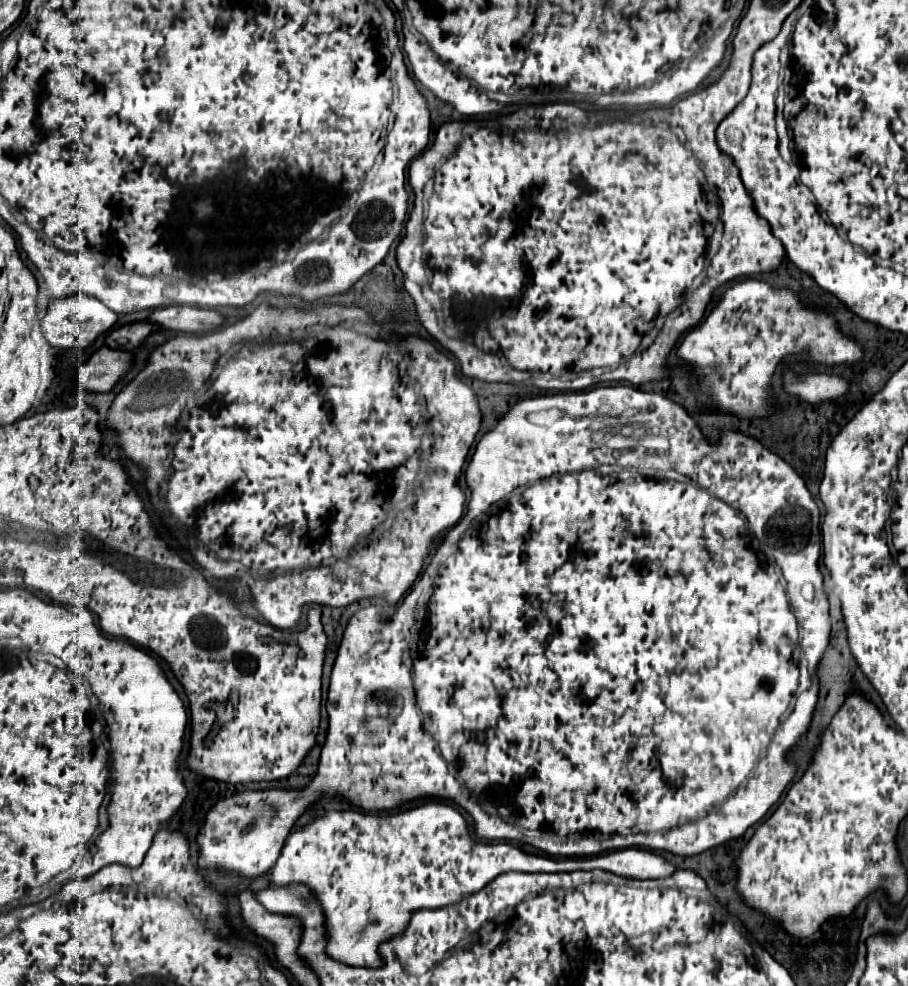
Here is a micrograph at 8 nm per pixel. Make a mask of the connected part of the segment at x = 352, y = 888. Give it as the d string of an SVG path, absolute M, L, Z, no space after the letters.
M426 802L418 808L404 810L396 816L362 814L356 810L328 810L326 814L314 818L310 824L288 834L278 862L270 870L270 886L280 888L288 884L304 884L312 892L316 904L322 908L326 926L326 954L346 966L358 968L382 968L384 958L380 956L380 944L400 936L416 910L420 908L442 908L448 904L458 904L466 896L480 892L488 882L504 872L572 872L572 870L608 870L624 878L666 878L676 872L676 866L662 856L642 850L624 848L614 852L604 852L587 858L550 858L524 854L520 848L498 842L498 846L474 840L468 830L466 818L452 806L444 802Z

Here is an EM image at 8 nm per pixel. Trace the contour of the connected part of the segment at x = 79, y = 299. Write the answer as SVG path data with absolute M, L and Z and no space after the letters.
M74 294L68 298L54 298L42 318L42 334L56 348L86 348L100 334L108 332L116 324L118 316L108 310L98 298L88 294Z

